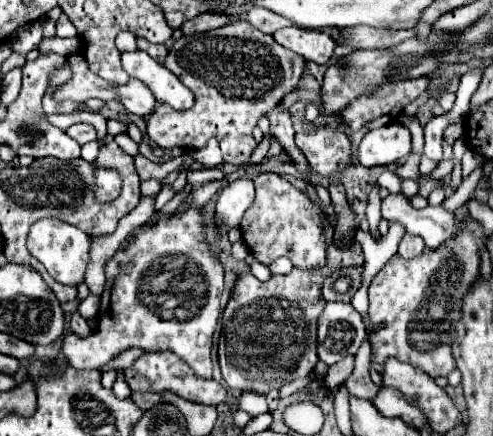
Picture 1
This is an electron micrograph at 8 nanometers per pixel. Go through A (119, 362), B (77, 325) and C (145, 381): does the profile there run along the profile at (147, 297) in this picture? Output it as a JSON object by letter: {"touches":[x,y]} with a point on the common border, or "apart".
{"A":{"touches":[121,352]},"B":{"touches":[80,336]},"C":{"touches":[181,357]}}

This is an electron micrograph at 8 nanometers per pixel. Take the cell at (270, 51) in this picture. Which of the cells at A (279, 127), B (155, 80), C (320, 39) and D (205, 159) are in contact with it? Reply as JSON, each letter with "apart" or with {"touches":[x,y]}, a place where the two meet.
{"A":{"touches":[272,107]},"B":{"touches":[185,85]},"C":{"touches":[288,48]},"D":{"touches":[206,143]}}

